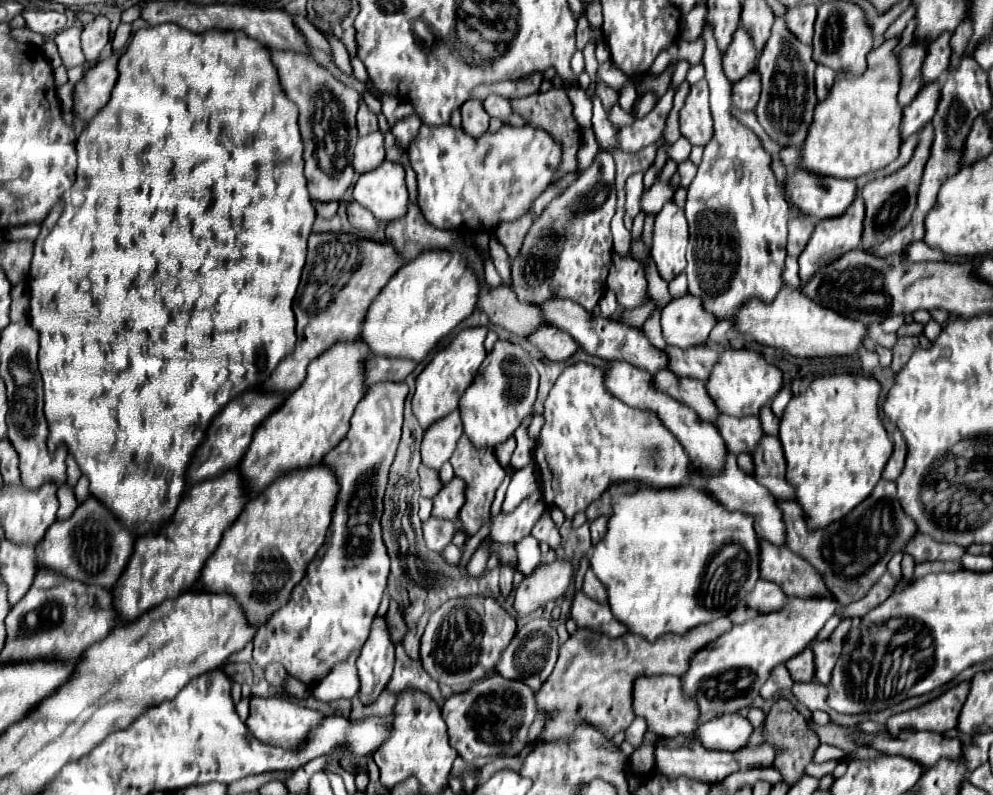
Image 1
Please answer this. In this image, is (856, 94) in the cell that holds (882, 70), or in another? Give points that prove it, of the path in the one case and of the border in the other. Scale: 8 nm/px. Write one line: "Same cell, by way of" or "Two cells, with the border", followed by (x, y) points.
Same cell, by way of (867, 82)

